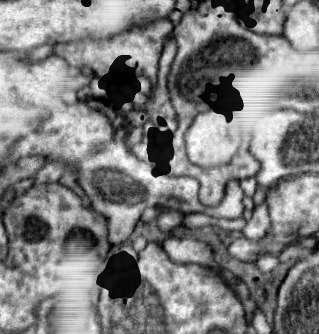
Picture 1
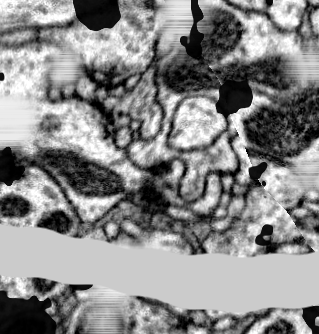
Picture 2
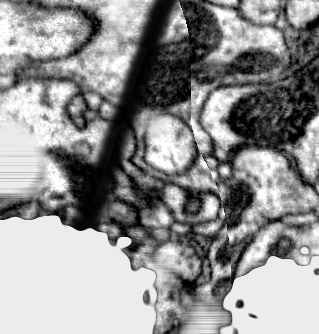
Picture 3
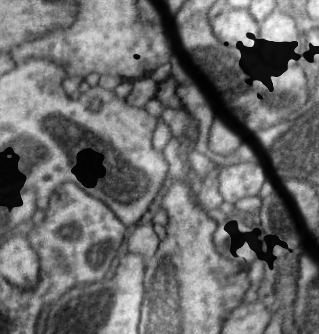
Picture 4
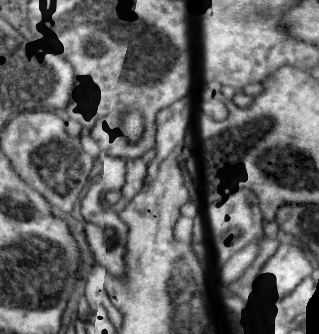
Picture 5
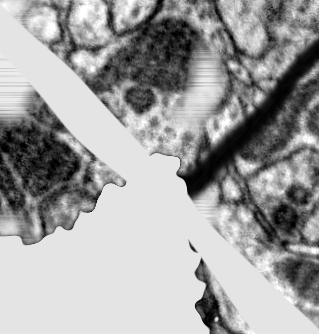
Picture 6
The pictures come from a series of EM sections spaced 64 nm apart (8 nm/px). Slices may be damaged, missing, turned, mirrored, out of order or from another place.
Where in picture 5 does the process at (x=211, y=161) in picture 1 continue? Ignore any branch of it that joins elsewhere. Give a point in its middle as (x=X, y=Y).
(x=132, y=124)

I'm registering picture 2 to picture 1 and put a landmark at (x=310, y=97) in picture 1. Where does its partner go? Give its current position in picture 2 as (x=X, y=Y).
(x=287, y=85)

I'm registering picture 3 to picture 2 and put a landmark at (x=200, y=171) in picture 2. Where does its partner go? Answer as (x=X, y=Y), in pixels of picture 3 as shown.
(x=197, y=194)

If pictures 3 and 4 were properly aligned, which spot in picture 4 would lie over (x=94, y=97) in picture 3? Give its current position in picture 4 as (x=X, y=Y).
(x=96, y=71)

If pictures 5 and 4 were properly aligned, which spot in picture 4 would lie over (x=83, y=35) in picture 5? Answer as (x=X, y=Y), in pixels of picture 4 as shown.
(x=243, y=106)

